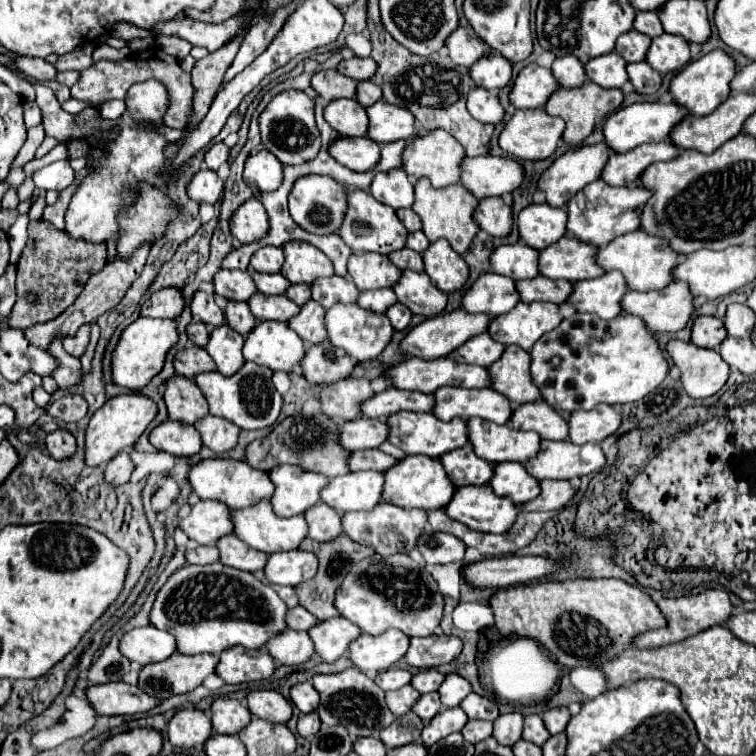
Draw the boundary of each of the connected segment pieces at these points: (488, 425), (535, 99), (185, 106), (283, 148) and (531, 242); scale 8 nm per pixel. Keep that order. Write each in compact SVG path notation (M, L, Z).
M483 418L467 420L467 428L473 452L491 464L507 460L525 464L539 452L541 438L537 432L513 430L507 424L499 426Z
M529 64L515 78L509 100L515 108L543 108L555 88L557 82L549 68Z
M153 48L153 52L143 54L143 56L127 56L123 60L117 62L95 62L91 64L87 70L81 72L77 84L71 88L71 96L77 100L85 100L93 106L99 106L107 100L125 100L129 86L133 86L135 82L145 82L149 78L155 78L159 82L165 84L169 96L171 96L171 104L167 106L167 112L163 116L163 122L169 128L185 128L187 126L187 116L191 112L191 98L193 98L193 86L191 86L191 76L187 72L181 70L179 64L171 64L171 56L167 52L163 52L161 48Z
M283 90L271 98L259 116L259 130L263 146L275 154L283 164L301 164L317 156L321 148L319 130L313 118L315 102L301 90Z
M531 204L521 210L517 218L519 240L535 250L543 250L565 234L565 208L551 208L549 204Z

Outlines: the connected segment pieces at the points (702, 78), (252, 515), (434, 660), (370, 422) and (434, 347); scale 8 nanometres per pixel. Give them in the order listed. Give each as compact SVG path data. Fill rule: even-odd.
M713 50L699 60L691 60L683 70L679 70L669 84L669 94L673 96L673 102L687 108L691 116L707 116L729 96L729 80L733 76L735 62L723 50Z
M261 500L255 506L243 508L243 510L233 510L231 512L231 520L235 524L233 534L243 540L245 544L249 544L255 550L261 550L265 554L273 554L273 552L283 552L283 550L295 550L299 546L299 542L307 536L307 522L303 516L293 516L293 518L279 518L269 500Z
M427 636L427 638L411 638L409 650L403 660L415 668L435 668L439 664L447 664L459 656L463 644L455 636Z
M357 416L355 420L343 422L339 426L339 444L347 450L367 450L379 448L381 442L387 440L387 424L379 418Z
M453 310L449 314L437 314L433 318L427 318L425 322L417 324L415 328L411 328L405 338L399 344L399 350L405 356L417 356L421 360L433 360L433 358L441 358L447 356L449 352L453 352L455 348L459 348L461 344L465 344L471 336L477 336L481 332L487 330L491 316L485 314L467 314L465 310Z

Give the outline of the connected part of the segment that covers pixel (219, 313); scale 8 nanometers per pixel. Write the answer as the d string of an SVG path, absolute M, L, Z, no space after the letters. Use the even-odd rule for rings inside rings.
M197 290L191 298L191 312L195 320L203 320L209 328L221 326L225 322L223 310L215 304L213 294L207 294L203 290Z

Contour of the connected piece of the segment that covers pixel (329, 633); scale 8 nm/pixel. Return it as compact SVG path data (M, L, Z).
M341 616L333 620L323 620L315 628L309 628L315 652L321 656L323 662L335 662L339 656L343 656L347 652L349 642L355 640L359 634L361 630Z

